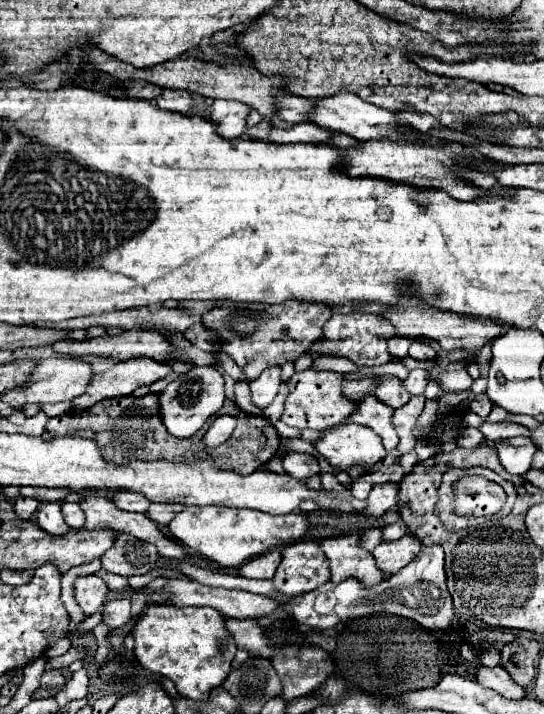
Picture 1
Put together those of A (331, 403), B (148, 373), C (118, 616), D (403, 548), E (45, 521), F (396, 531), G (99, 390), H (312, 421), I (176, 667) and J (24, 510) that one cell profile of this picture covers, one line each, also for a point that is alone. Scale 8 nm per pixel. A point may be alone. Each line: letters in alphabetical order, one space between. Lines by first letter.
A H
B G
C
D
E
F
I
J

